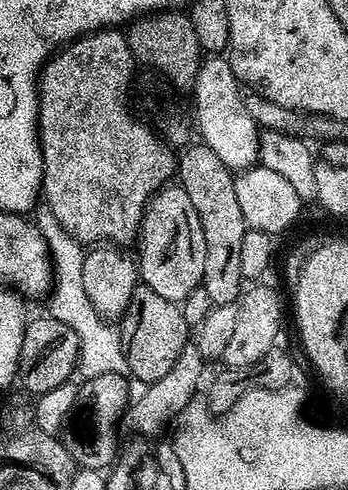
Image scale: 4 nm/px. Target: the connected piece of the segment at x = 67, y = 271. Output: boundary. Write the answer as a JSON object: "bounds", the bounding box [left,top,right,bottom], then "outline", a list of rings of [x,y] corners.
{"bounds":[36,209,126,380],"outline":[[[49,209],[39,210],[36,222],[44,241],[50,250],[50,258],[54,265],[54,285],[48,296],[50,302],[49,318],[64,321],[72,333],[78,338],[77,374],[83,380],[101,375],[116,375],[126,371],[126,357],[122,345],[121,330],[111,320],[103,319],[96,313],[96,305],[88,301],[88,292],[84,290],[84,257],[86,251],[83,244],[73,239],[58,223]]]}

